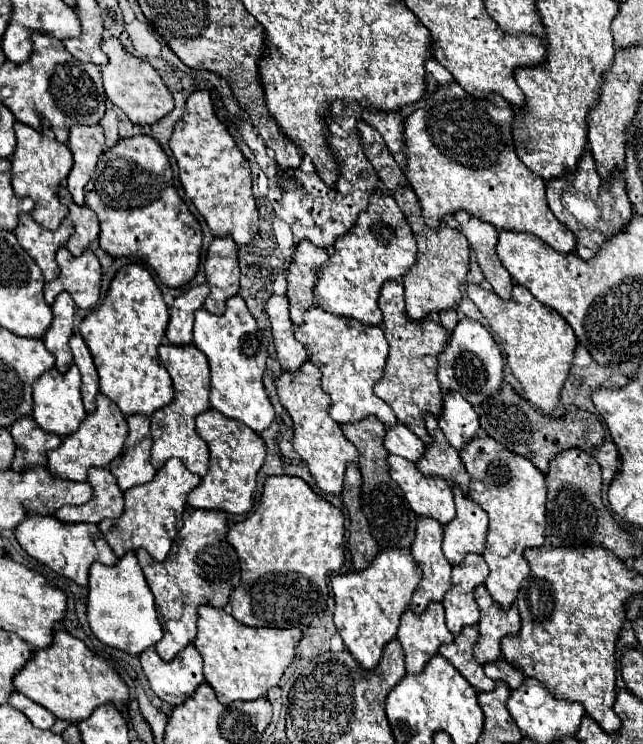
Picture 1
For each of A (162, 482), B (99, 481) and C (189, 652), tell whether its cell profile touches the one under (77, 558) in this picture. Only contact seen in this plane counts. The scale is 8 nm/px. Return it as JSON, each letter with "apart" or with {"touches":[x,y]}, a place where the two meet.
{"A":{"touches":[106,542]},"B":{"touches":[73,523]},"C":"apart"}

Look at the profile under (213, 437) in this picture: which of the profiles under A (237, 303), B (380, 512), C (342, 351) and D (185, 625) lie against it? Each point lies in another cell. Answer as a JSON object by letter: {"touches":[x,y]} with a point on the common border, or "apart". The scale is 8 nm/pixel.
{"A":{"touches":[236,420]},"B":"apart","C":"apart","D":{"touches":[209,509]}}

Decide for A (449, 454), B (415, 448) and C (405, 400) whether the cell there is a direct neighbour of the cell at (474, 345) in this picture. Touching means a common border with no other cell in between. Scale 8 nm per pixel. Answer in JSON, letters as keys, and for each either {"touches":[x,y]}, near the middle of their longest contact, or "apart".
{"A":"apart","B":"apart","C":{"touches":[437,366]}}

